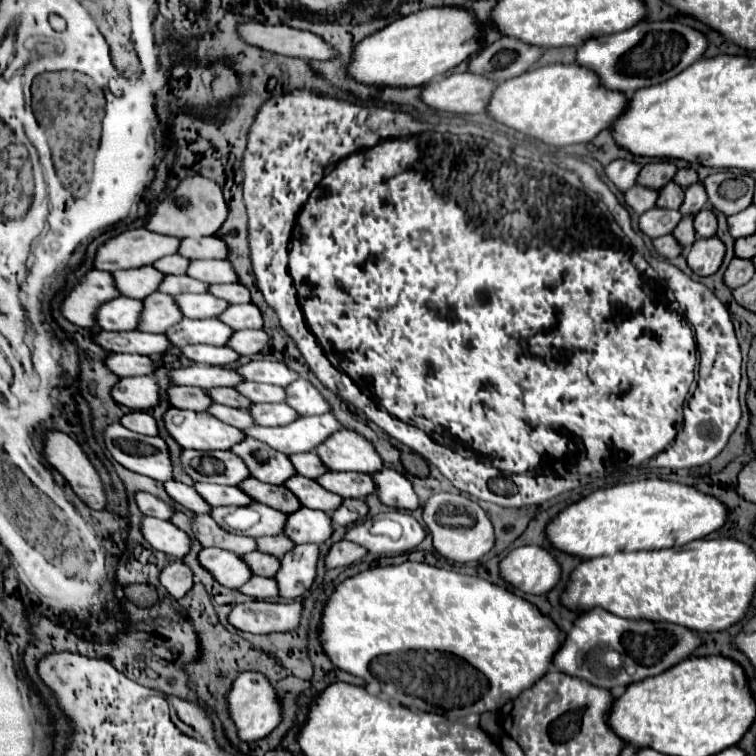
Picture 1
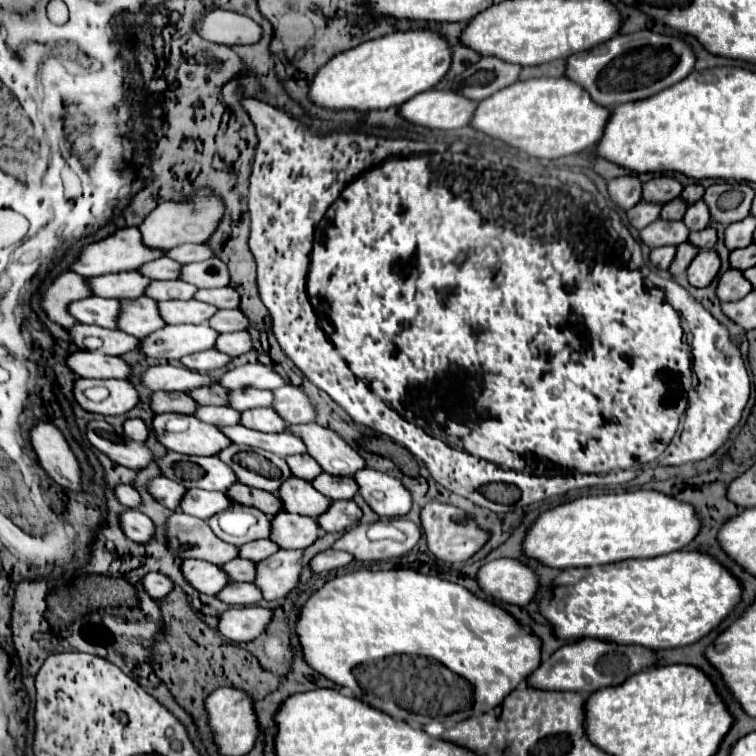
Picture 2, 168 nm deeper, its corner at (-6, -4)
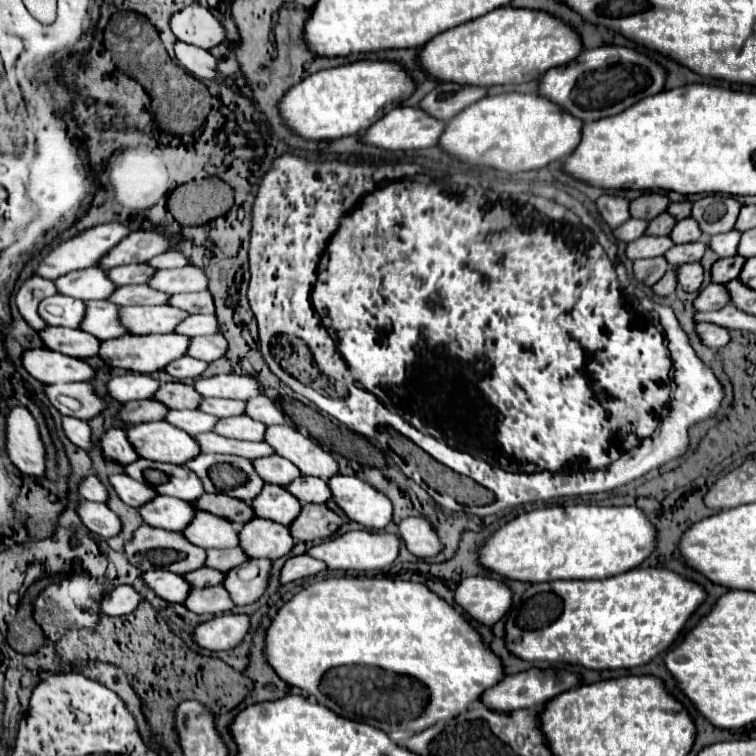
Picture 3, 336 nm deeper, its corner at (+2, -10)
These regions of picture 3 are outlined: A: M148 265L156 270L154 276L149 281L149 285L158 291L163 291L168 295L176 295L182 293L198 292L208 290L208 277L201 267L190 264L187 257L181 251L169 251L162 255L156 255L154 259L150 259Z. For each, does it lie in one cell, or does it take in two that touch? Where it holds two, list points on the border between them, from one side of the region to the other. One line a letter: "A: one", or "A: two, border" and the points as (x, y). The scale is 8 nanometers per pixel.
A: two, border (189, 263), (185, 266), (156, 270)

